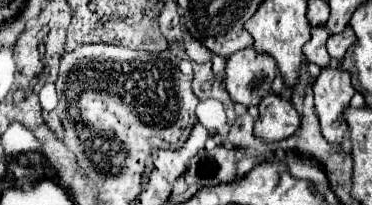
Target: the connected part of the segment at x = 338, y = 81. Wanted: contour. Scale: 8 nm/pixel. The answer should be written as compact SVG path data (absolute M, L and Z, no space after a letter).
M341 62L321 70L313 82L315 112L321 122L321 134L329 144L339 144L347 130L343 108L349 106L355 90L351 86L351 74L343 70Z

